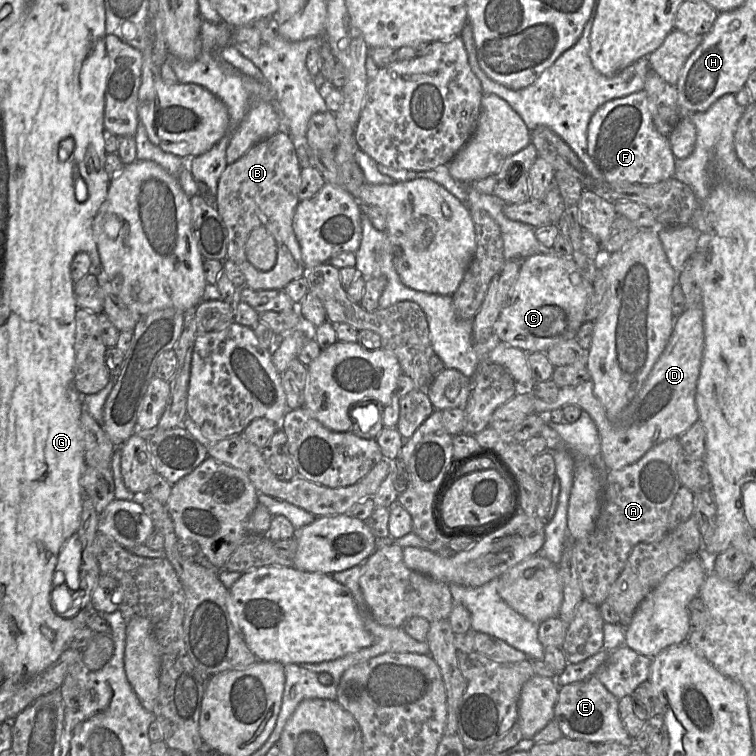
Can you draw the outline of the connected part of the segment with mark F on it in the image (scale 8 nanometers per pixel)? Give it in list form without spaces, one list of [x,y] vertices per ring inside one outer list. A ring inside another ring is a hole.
[[[644,90],[600,106],[587,125],[585,143],[587,154],[601,172],[603,180],[608,183],[652,185],[674,177],[676,159],[668,137],[660,134],[654,126],[648,96]]]

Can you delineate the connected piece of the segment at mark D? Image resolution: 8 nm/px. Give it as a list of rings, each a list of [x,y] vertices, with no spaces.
[[[701,306],[685,309],[683,313],[674,319],[670,339],[653,365],[642,387],[637,392],[628,406],[616,419],[608,419],[600,401],[593,393],[593,382],[584,381],[577,386],[559,389],[558,396],[553,402],[546,402],[534,398],[534,412],[539,414],[545,411],[561,409],[566,404],[575,404],[581,410],[586,411],[592,418],[598,430],[601,441],[601,453],[608,470],[619,469],[639,460],[648,450],[673,437],[679,437],[696,421],[699,413],[695,403],[696,386],[700,374],[702,355],[704,349],[703,311]]]

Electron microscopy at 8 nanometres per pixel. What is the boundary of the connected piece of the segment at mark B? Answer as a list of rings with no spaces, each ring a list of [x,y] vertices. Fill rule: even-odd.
[[[278,131],[250,148],[241,158],[228,164],[218,181],[216,209],[228,232],[227,259],[231,260],[243,273],[245,286],[254,290],[284,289],[291,281],[303,276],[305,264],[302,260],[300,245],[293,230],[293,217],[299,203],[301,166],[295,146],[286,131]],[[265,227],[274,237],[277,246],[276,263],[268,271],[256,269],[247,259],[245,245],[251,231]]]

